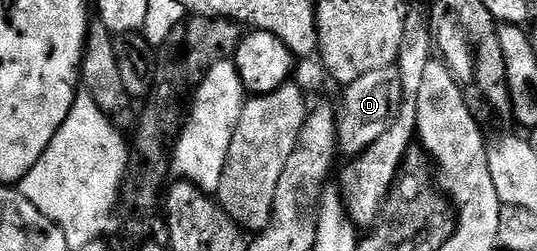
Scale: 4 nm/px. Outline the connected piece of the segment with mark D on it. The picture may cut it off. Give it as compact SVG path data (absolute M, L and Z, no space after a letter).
M395 66L386 69L374 69L374 73L366 73L358 77L358 81L347 84L343 88L344 96L338 102L337 148L341 156L355 157L367 147L374 145L394 123L402 105L403 85Z

